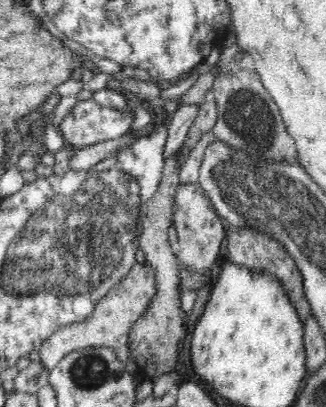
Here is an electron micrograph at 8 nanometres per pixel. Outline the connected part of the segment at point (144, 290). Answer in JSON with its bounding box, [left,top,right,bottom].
[38,262,156,372]

